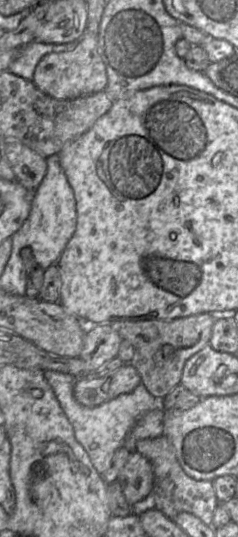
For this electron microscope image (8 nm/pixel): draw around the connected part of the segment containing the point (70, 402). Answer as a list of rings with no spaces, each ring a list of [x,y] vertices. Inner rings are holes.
[[[54,370],[44,371],[44,377],[52,387],[63,412],[72,425],[76,440],[84,448],[100,475],[109,468],[114,453],[124,446],[124,441],[136,422],[145,413],[160,406],[160,401],[147,390],[142,382],[132,392],[121,394],[95,407],[86,407],[74,397],[76,377]]]

